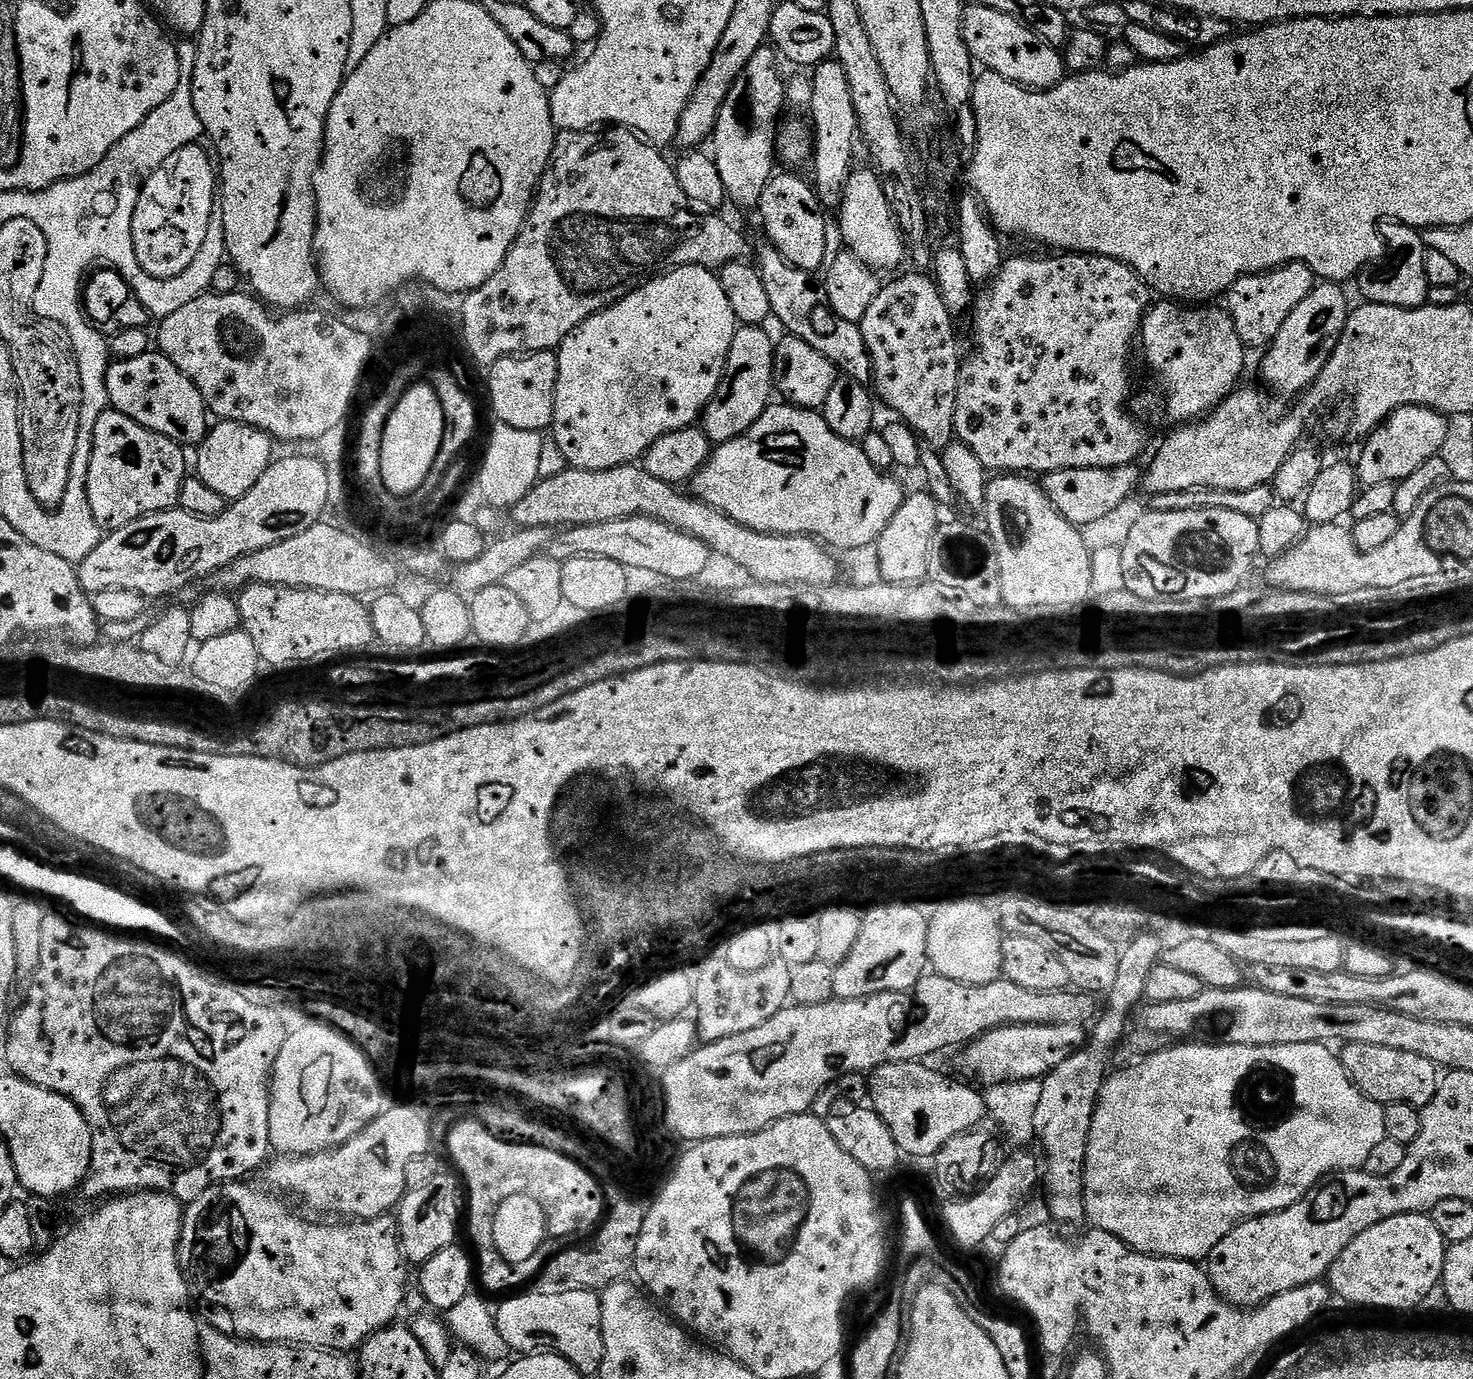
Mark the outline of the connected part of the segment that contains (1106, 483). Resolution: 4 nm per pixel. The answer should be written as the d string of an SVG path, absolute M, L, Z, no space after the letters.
M1133 465L1114 466L1113 468L1071 468L1054 470L1043 477L1042 487L1050 502L1070 523L1083 526L1105 517L1110 510L1117 509L1126 502L1138 488L1138 472Z

